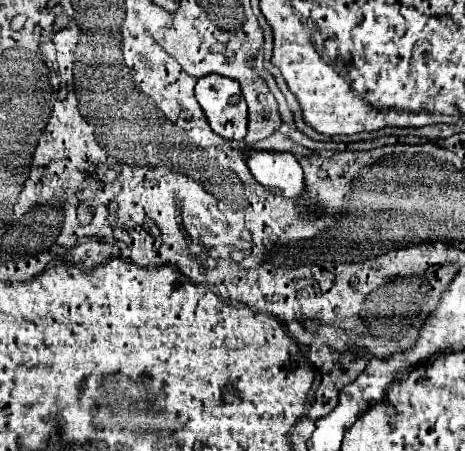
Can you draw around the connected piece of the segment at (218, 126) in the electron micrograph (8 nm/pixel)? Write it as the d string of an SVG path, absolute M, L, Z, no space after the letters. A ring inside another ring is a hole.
M214 73L206 75L198 79L196 99L214 133L228 141L244 141L248 129L248 107L238 81Z

